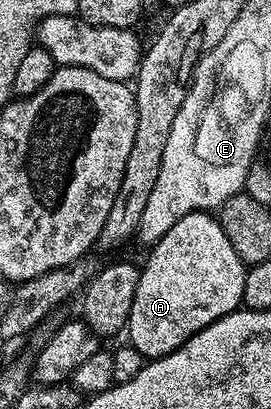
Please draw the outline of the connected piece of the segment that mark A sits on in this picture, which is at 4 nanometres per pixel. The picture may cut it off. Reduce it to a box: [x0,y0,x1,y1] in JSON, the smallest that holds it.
[126,210,247,358]

